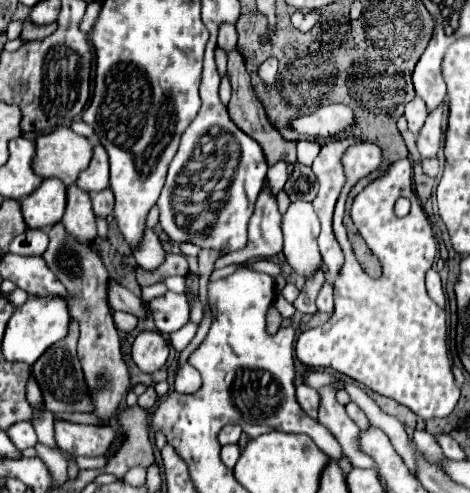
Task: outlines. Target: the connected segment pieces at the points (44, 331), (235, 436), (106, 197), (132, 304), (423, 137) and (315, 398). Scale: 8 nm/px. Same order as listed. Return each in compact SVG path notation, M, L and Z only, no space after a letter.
M28 296L28 300L16 308L14 316L8 320L4 342L2 342L2 354L6 360L20 360L26 364L34 364L46 348L50 348L54 342L62 340L68 334L70 324L70 312L64 300L58 296Z
M224 426L224 430L218 434L218 440L220 440L222 446L236 444L240 440L240 434L242 434L240 426Z
M112 190L92 192L90 198L92 198L92 208L94 208L96 218L106 218L106 216L112 214L112 210L114 210L114 196L112 196Z
M114 278L108 280L108 304L112 310L124 310L124 312L130 312L138 318L142 318L146 314L142 300L138 296L134 296L126 286L122 286Z
M440 104L440 108L428 114L428 120L418 134L416 144L422 158L434 158L442 148L442 116L444 116L444 104Z
M300 384L296 386L296 400L300 404L300 408L310 416L310 418L316 418L318 414L318 404L320 404L320 396L314 388L306 386L306 384Z

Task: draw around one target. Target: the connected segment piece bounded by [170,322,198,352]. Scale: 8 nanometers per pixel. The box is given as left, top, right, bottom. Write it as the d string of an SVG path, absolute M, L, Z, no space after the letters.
M188 322L184 328L172 332L172 334L170 334L170 344L172 344L172 348L174 348L176 352L182 352L182 350L190 344L190 340L194 338L196 330L198 330L198 324Z

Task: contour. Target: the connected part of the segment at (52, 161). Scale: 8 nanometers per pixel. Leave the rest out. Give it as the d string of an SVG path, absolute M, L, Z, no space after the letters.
M58 128L36 138L36 156L32 168L42 178L60 178L66 186L78 180L78 174L92 160L94 142L76 134L72 128Z

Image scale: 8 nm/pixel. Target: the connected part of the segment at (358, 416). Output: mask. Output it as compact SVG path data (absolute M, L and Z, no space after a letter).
M348 402L346 404L346 412L348 412L348 416L362 428L362 430L366 430L368 426L370 426L370 422L368 422L368 418L364 416L364 412L354 404L354 402Z

